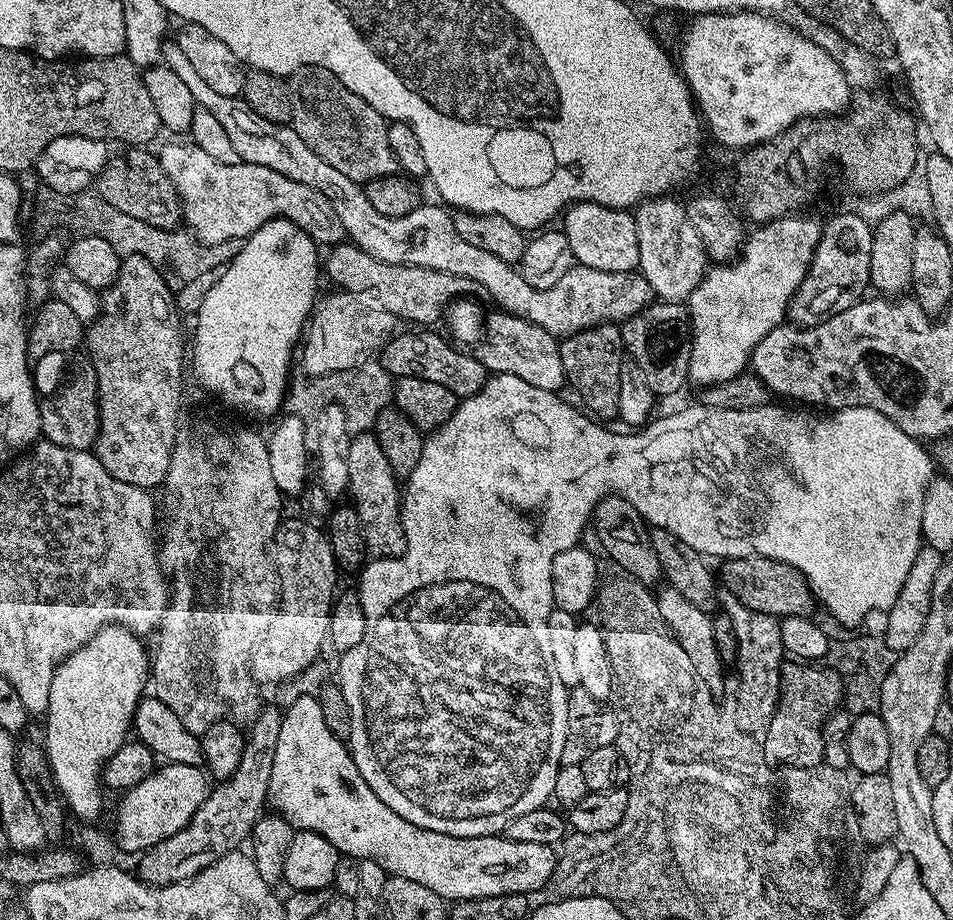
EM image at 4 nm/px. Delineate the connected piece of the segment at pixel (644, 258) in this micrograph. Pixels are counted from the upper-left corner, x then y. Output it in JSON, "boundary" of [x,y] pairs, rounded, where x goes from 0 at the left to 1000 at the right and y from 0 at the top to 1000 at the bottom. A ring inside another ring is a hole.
{"boundary":[[[685,215],[667,223],[665,227],[669,263],[673,270],[669,295],[682,307],[684,316],[697,326],[721,327],[735,304],[738,303],[745,284],[739,275],[737,259],[724,241],[718,222],[709,215]]]}

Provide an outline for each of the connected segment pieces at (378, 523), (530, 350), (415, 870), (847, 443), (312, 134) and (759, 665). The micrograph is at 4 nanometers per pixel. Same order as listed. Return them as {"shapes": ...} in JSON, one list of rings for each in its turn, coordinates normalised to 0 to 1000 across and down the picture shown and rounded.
{"shapes":[[[[393,480],[387,483],[364,484],[367,489],[367,547],[374,553],[376,567],[380,567],[380,580],[384,585],[384,593],[387,601],[395,607],[420,607],[423,605],[428,590],[426,589],[426,576],[422,572],[422,526],[416,523],[417,510],[409,504],[409,498],[401,493],[401,485]]],[[[491,330],[485,332],[483,339],[477,339],[473,340],[473,343],[475,342],[473,368],[480,375],[489,376],[489,382],[502,393],[506,393],[506,398],[511,400],[513,405],[539,407],[557,417],[568,412],[571,405],[568,399],[577,389],[575,383],[577,366],[573,359],[569,359],[569,354],[536,341],[524,341],[525,343],[507,348],[506,345],[495,340],[495,335]]],[[[331,755],[315,757],[306,765],[303,774],[297,775],[298,784],[296,785],[296,798],[292,798],[292,815],[288,820],[288,841],[283,841],[283,854],[281,855],[281,867],[286,878],[293,886],[298,887],[307,901],[316,904],[328,904],[329,907],[338,907],[338,911],[342,911],[352,920],[358,928],[369,930],[373,935],[391,935],[399,941],[403,942],[407,952],[417,952],[418,954],[430,954],[430,959],[443,959],[443,963],[447,963],[447,967],[455,967],[455,972],[463,974],[468,980],[477,980],[482,978],[499,978],[511,974],[523,974],[528,976],[536,976],[540,970],[553,972],[565,967],[579,952],[579,948],[583,943],[584,927],[579,922],[573,920],[565,920],[565,915],[539,915],[532,913],[527,907],[518,909],[473,909],[472,907],[460,907],[455,902],[443,902],[443,898],[434,898],[434,893],[426,893],[426,889],[422,889],[418,885],[413,885],[413,880],[409,880],[409,876],[405,876],[405,872],[401,872],[401,867],[397,867],[397,863],[392,863],[392,859],[388,859],[388,854],[384,854],[384,850],[380,846],[380,841],[376,841],[376,833],[371,833],[371,824],[368,816],[362,808],[352,801],[346,796],[345,789],[342,789],[341,777],[338,776],[338,768]]],[[[807,437],[797,440],[791,445],[772,445],[769,441],[763,443],[742,443],[739,439],[730,439],[727,443],[718,443],[715,448],[705,448],[702,452],[697,452],[694,457],[685,455],[677,460],[675,465],[680,470],[693,470],[693,574],[703,576],[705,580],[716,585],[728,598],[732,598],[736,604],[748,607],[747,604],[757,604],[763,607],[767,600],[778,600],[781,604],[799,604],[815,609],[822,613],[833,615],[839,623],[847,628],[848,637],[852,641],[853,649],[866,657],[871,665],[923,665],[930,667],[942,654],[942,646],[946,646],[946,633],[951,633],[951,624],[955,624],[955,615],[959,615],[959,609],[963,607],[966,596],[971,595],[972,588],[967,576],[967,550],[972,541],[974,525],[980,520],[978,507],[980,509],[979,497],[974,497],[974,491],[969,487],[966,479],[954,471],[949,471],[941,462],[930,454],[930,450],[921,450],[921,446],[912,443],[879,443],[876,446],[845,446],[839,441],[827,441],[831,443],[817,443],[813,437]]],[[[331,70],[317,72],[301,84],[302,97],[306,103],[305,138],[334,167],[342,172],[346,180],[352,180],[379,198],[397,195],[399,191],[414,191],[418,187],[416,168],[409,163],[407,149],[408,132],[404,130],[388,111],[381,109],[371,98],[359,93],[346,76]]],[[[768,650],[765,654],[763,673],[773,689],[774,708],[770,715],[776,720],[776,745],[772,748],[773,761],[768,770],[770,786],[783,802],[801,805],[818,763],[821,727],[825,721],[818,674],[808,667],[792,665],[775,650]]]]}

